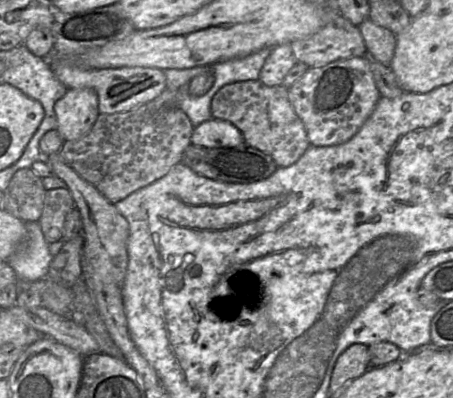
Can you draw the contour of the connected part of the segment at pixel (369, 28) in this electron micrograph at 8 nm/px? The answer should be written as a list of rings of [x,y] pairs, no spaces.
[[[369,18],[358,26],[367,54],[372,60],[390,67],[396,48],[396,35]]]

